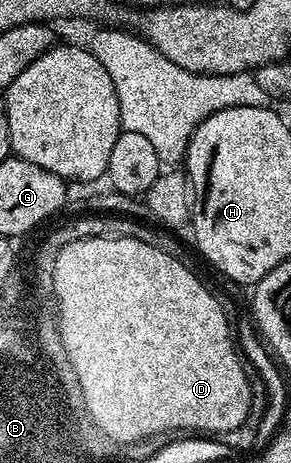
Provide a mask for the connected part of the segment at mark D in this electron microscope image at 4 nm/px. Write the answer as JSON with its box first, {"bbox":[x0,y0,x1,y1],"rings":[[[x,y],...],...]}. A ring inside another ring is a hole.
{"bbox":[51,235,252,440],"rings":[[[84,235],[80,241],[62,247],[54,267],[51,287],[63,314],[64,342],[67,342],[72,361],[75,361],[74,371],[80,373],[78,382],[83,384],[84,399],[88,400],[88,406],[92,409],[96,421],[103,425],[108,433],[124,440],[141,436],[156,439],[159,433],[164,433],[167,429],[201,429],[199,432],[204,435],[224,435],[220,433],[234,432],[247,419],[248,412],[252,409],[252,385],[248,382],[249,370],[234,340],[234,329],[228,326],[228,317],[224,314],[219,299],[183,265],[185,262],[181,258],[171,257],[166,251],[150,243],[142,243],[133,237],[103,236]]]}

